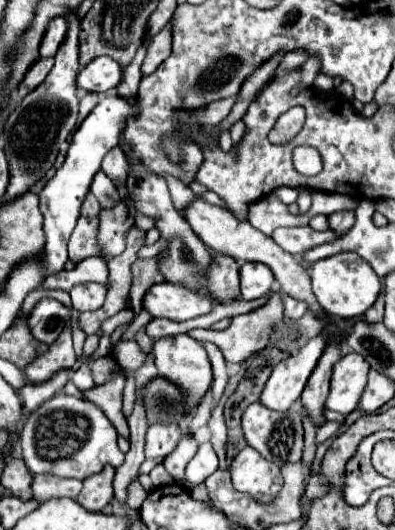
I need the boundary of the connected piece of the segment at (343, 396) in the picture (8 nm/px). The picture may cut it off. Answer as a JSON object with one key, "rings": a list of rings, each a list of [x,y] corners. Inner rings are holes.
{"rings":[[[358,353],[344,355],[332,371],[330,395],[326,399],[326,409],[338,411],[342,415],[352,413],[358,407],[362,391],[366,387],[366,375],[370,365]]]}

